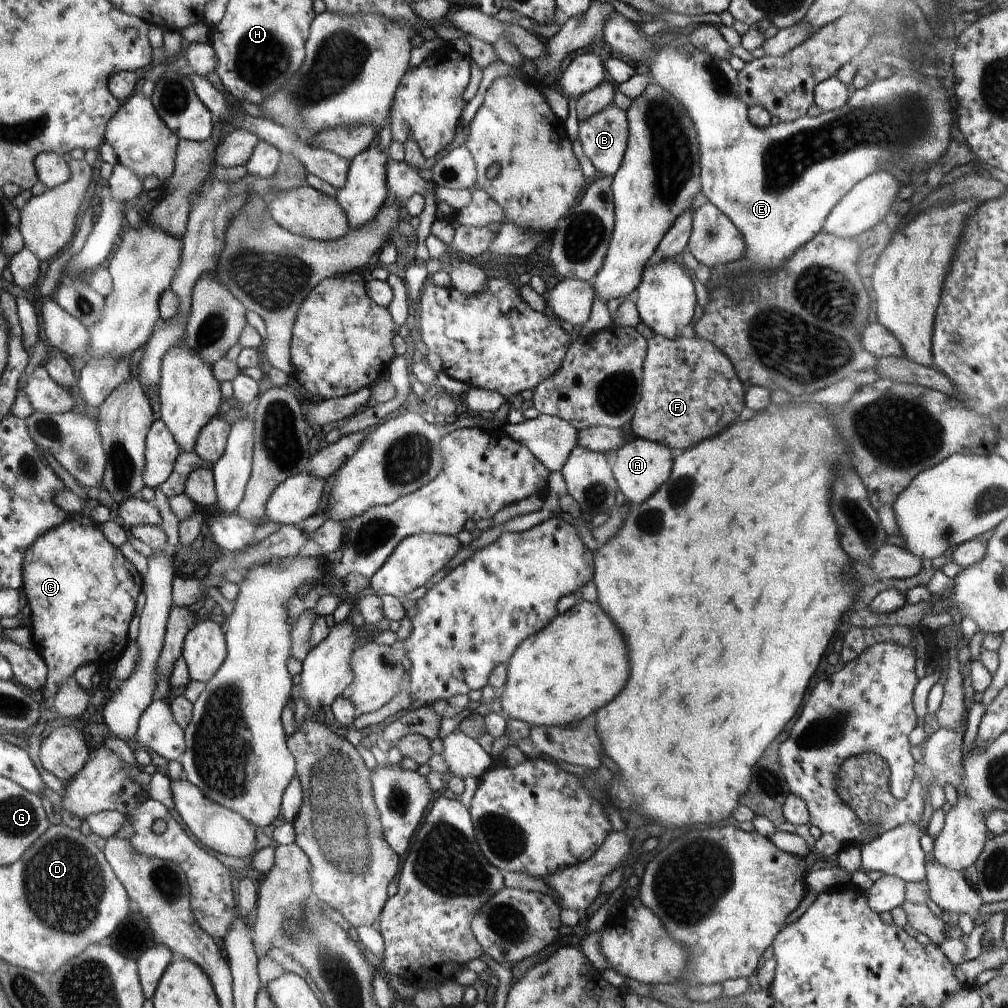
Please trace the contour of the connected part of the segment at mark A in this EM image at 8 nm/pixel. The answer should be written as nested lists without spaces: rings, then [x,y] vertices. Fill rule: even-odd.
[[[632,438],[623,445],[610,461],[621,499],[638,506],[655,494],[670,478],[674,455],[670,448],[645,439]]]

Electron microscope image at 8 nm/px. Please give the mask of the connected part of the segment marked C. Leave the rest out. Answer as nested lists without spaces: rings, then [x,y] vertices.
[[[91,510],[71,514],[66,522],[42,534],[42,538],[30,546],[30,554],[26,556],[26,586],[22,586],[21,591],[31,611],[33,648],[47,665],[44,699],[54,698],[58,686],[72,678],[82,664],[108,662],[125,653],[128,626],[134,616],[136,598],[142,590],[142,575],[120,554],[120,549],[104,538],[94,520],[88,524],[89,512]]]

